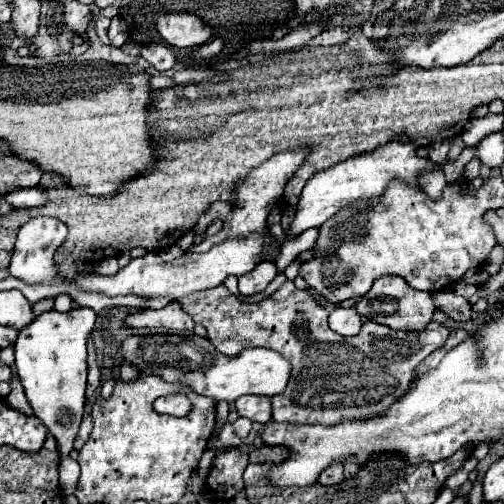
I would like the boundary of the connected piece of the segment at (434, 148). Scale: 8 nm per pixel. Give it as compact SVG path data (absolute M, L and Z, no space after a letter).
M434 142L434 144L430 144L428 146L428 158L442 166L448 160L448 142L438 142L438 144Z

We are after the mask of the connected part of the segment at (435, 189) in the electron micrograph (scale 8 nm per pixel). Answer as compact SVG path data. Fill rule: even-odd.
M432 170L432 172L422 172L418 178L420 188L430 196L430 198L440 198L444 186L446 186L446 178L442 174L442 170Z

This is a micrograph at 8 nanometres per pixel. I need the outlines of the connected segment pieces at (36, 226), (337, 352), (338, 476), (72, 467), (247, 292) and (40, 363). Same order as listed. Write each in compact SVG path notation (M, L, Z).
M34 218L30 220L26 226L22 226L22 230L18 232L18 240L16 240L16 250L10 262L10 274L26 284L38 284L38 282L52 282L58 280L60 274L54 266L54 252L60 246L60 242L64 242L66 238L66 226L62 226L62 222L58 222L56 218Z
M210 288L202 292L192 292L188 296L176 298L180 306L194 318L196 324L202 324L208 332L208 340L226 356L234 356L242 352L244 348L252 346L264 346L270 350L276 350L292 364L292 376L286 386L286 390L272 398L272 418L276 422L296 422L296 424L326 424L334 426L346 418L368 418L372 414L380 414L380 410L386 410L398 396L402 396L410 382L414 380L416 366L430 356L438 346L444 346L450 330L438 322L430 322L426 330L422 332L402 332L392 330L388 326L366 322L358 336L346 338L336 334L328 328L328 312L310 296L310 292L298 292L298 294L272 294L266 300L258 304L246 304L246 302L234 302L232 294L222 292L226 288Z
M338 464L338 466L332 466L330 470L322 472L322 478L320 478L318 482L320 482L320 484L324 484L324 486L334 486L334 484L340 484L342 480L344 480L342 464Z
M70 456L62 458L60 466L58 466L58 472L60 472L60 488L62 488L62 492L72 494L76 490L76 482L78 482L78 474L80 474L78 462L72 460Z
M262 262L258 264L250 274L244 274L238 278L238 292L242 296L254 296L260 294L276 276L274 264L272 262Z
M76 308L70 312L44 312L26 326L14 344L16 374L24 386L28 404L58 442L60 456L68 456L78 434L86 402L86 338L94 330L96 312Z

